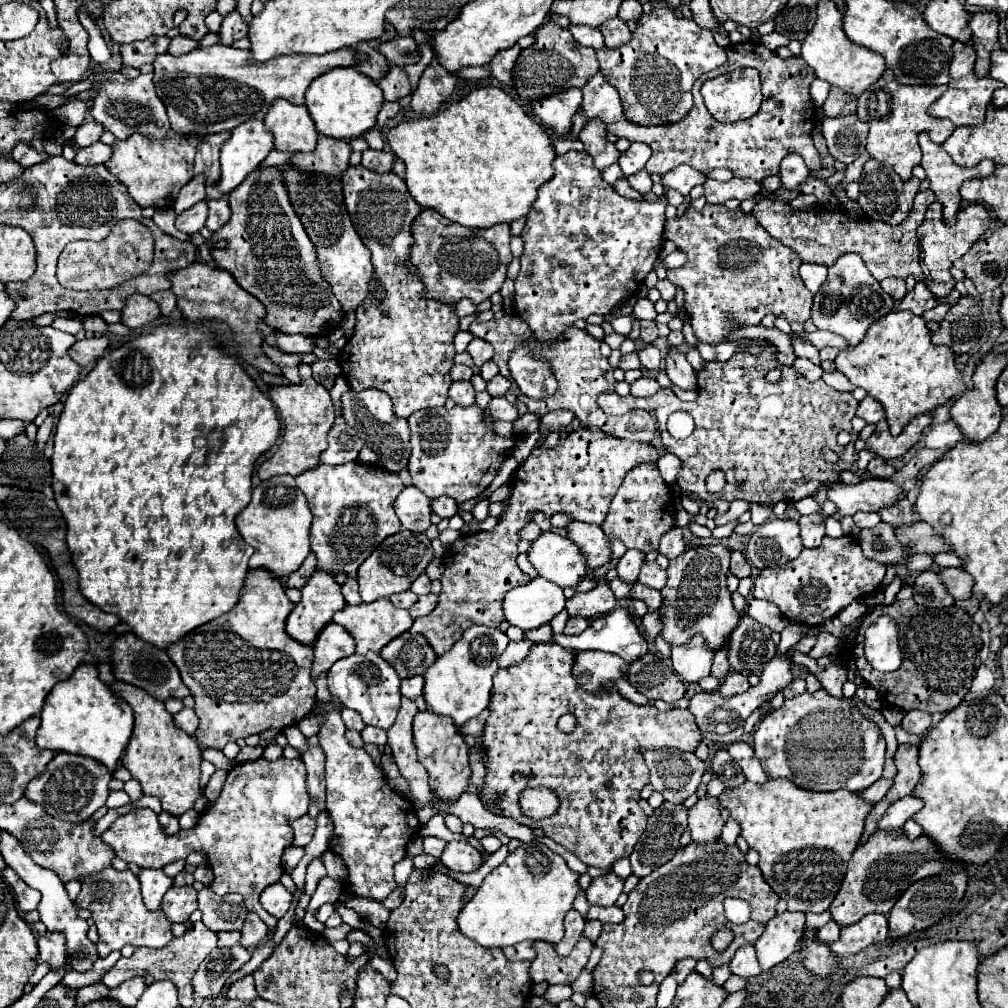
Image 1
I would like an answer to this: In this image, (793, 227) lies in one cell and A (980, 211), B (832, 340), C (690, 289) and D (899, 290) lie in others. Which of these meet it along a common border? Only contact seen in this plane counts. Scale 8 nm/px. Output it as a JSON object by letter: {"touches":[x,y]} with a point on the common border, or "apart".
{"A":{"touches":[922,267]},"B":"apart","C":{"touches":[777,238]},"D":{"touches":[892,277]}}

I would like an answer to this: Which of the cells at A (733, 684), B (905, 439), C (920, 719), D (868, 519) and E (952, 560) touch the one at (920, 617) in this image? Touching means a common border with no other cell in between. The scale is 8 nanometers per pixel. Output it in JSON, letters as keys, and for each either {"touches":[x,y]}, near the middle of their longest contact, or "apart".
{"A":"apart","B":"apart","C":{"touches":[919,710]},"D":"apart","E":"apart"}

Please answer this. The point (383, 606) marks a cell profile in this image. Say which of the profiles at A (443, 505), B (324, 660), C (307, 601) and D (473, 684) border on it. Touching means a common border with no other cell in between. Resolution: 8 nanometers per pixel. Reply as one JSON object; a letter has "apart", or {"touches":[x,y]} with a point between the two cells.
{"A":"apart","B":{"touches":[347,632]},"C":{"touches":[337,611]},"D":"apart"}

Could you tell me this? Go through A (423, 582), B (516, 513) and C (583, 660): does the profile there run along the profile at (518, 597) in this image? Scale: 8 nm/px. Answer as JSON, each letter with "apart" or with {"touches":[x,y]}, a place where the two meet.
{"A":"apart","B":{"touches":[505,595]},"C":"apart"}

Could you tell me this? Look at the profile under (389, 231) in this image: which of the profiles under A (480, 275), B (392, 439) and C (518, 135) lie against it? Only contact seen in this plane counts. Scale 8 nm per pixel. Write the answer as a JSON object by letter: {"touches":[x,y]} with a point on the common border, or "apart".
{"A":{"touches":[423,287]},"B":{"touches":[387,396]},"C":{"touches":[411,195]}}

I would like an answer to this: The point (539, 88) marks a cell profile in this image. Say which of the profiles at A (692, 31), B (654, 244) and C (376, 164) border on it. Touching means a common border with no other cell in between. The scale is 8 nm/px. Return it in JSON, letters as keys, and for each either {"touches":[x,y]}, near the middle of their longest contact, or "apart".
{"A":{"touches":[597,60]},"B":"apart","C":"apart"}

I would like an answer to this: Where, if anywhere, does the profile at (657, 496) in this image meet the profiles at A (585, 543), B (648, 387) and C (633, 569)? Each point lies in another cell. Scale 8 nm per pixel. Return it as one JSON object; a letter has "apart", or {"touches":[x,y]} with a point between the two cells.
{"A":{"touches":[605,533]},"B":"apart","C":{"touches":[638,549]}}

